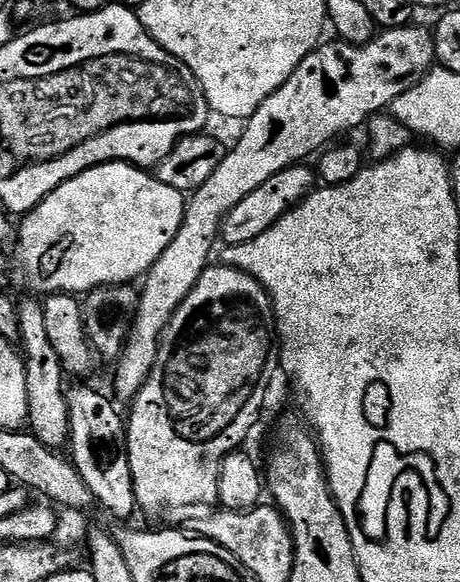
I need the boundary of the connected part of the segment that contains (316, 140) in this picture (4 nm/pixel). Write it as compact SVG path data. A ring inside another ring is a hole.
M416 27L380 30L365 44L321 43L286 78L284 85L258 106L252 119L243 125L240 141L225 151L222 166L202 182L197 192L187 197L184 221L178 226L178 234L174 234L174 242L166 246L162 258L143 277L144 289L141 287L138 292L128 343L118 357L117 397L135 398L150 378L158 358L160 336L178 306L182 306L186 294L194 290L198 278L209 267L212 243L221 235L224 216L246 194L254 194L262 182L274 178L274 174L307 161L307 156L315 157L340 138L335 136L359 124L367 125L373 116L391 109L394 98L418 86L425 74L432 71L436 64L436 37L429 29L427 32Z

